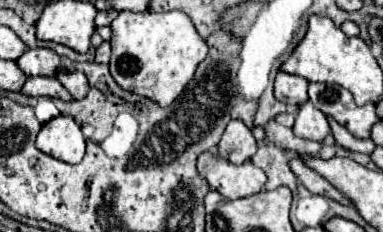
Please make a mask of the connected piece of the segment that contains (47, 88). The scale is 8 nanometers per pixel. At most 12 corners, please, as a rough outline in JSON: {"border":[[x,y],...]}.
{"border":[[28,77],[22,93],[72,101],[62,83],[50,77]]}

